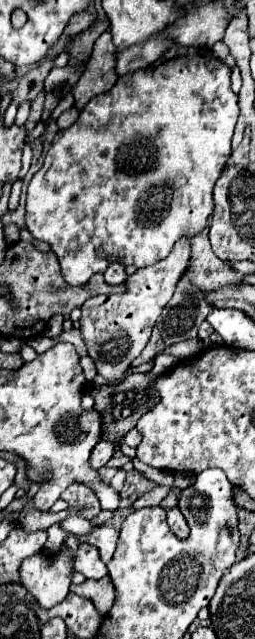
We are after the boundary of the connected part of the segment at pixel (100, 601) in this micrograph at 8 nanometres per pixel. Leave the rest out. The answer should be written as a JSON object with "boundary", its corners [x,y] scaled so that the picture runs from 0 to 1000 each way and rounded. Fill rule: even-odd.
{"boundary":[[[404,903],[404,906],[380,906],[380,909],[341,906],[341,909],[318,912],[318,915],[278,915],[278,928],[318,931],[318,934],[341,934],[349,941],[365,941],[373,953],[380,953],[396,962],[435,953],[443,934],[451,934],[443,912],[435,912],[427,903]]]}

